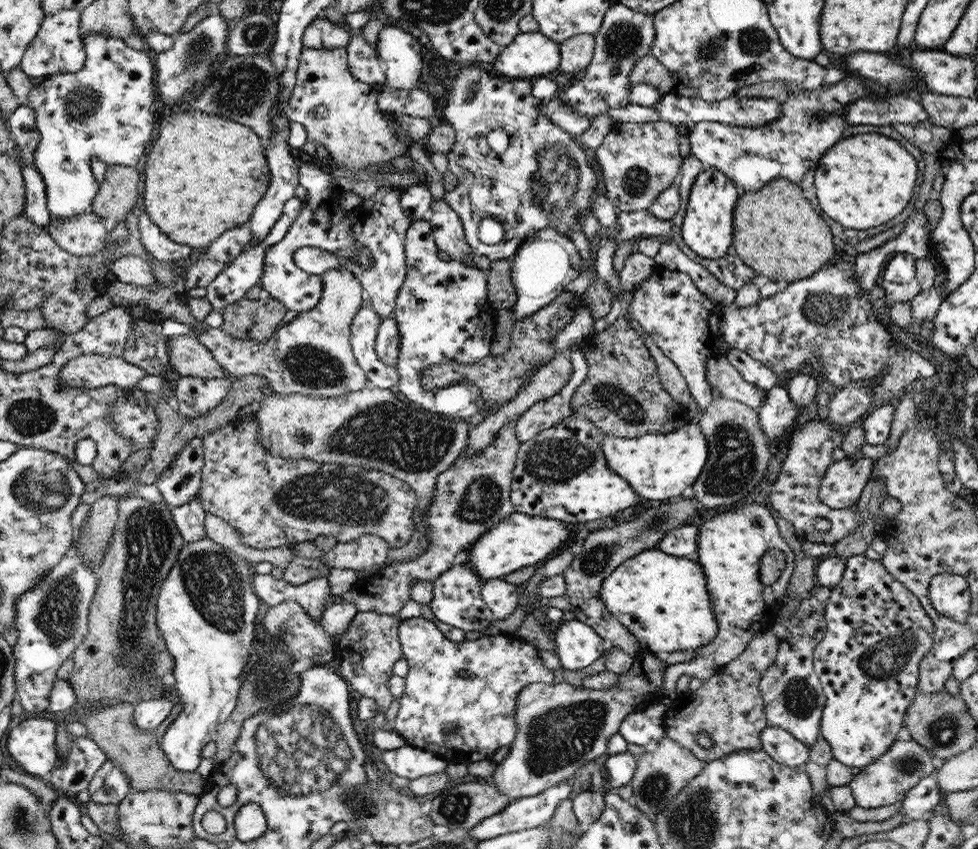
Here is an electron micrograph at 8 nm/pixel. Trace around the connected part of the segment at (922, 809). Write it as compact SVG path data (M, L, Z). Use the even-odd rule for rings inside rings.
M936 773L922 778L902 800L900 811L904 811L906 821L927 820L930 812L941 806L943 794L937 782Z

